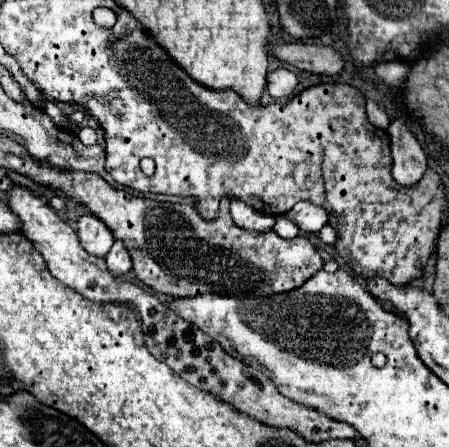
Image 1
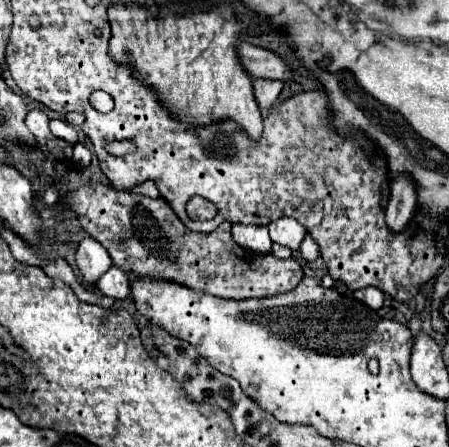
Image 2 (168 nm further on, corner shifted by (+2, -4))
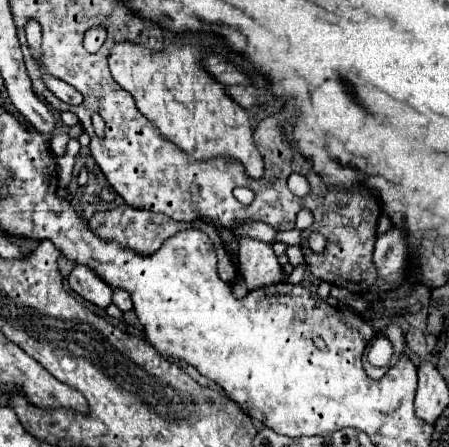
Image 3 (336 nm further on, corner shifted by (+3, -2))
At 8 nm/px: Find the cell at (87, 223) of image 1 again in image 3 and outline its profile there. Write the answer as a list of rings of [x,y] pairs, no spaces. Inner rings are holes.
[[[75,266],[71,276],[69,276],[69,288],[73,292],[77,292],[81,298],[89,300],[91,304],[99,306],[99,308],[107,308],[111,304],[111,296],[113,296],[113,288],[103,284],[101,278],[97,278],[95,272],[91,272],[85,266]]]

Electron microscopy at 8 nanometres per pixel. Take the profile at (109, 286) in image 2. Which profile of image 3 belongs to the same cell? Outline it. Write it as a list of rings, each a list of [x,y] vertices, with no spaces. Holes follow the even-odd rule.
[[[113,290],[113,304],[121,310],[121,312],[129,312],[133,310],[133,302],[131,302],[131,296],[125,292],[125,290]]]

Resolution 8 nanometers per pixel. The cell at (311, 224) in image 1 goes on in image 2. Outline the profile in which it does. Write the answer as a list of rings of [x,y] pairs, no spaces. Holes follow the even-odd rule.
[[[278,218],[278,220],[270,222],[268,228],[270,228],[270,238],[274,242],[288,246],[292,250],[298,250],[304,236],[308,234],[306,228],[302,224],[298,224],[298,220],[294,220],[294,218]]]

